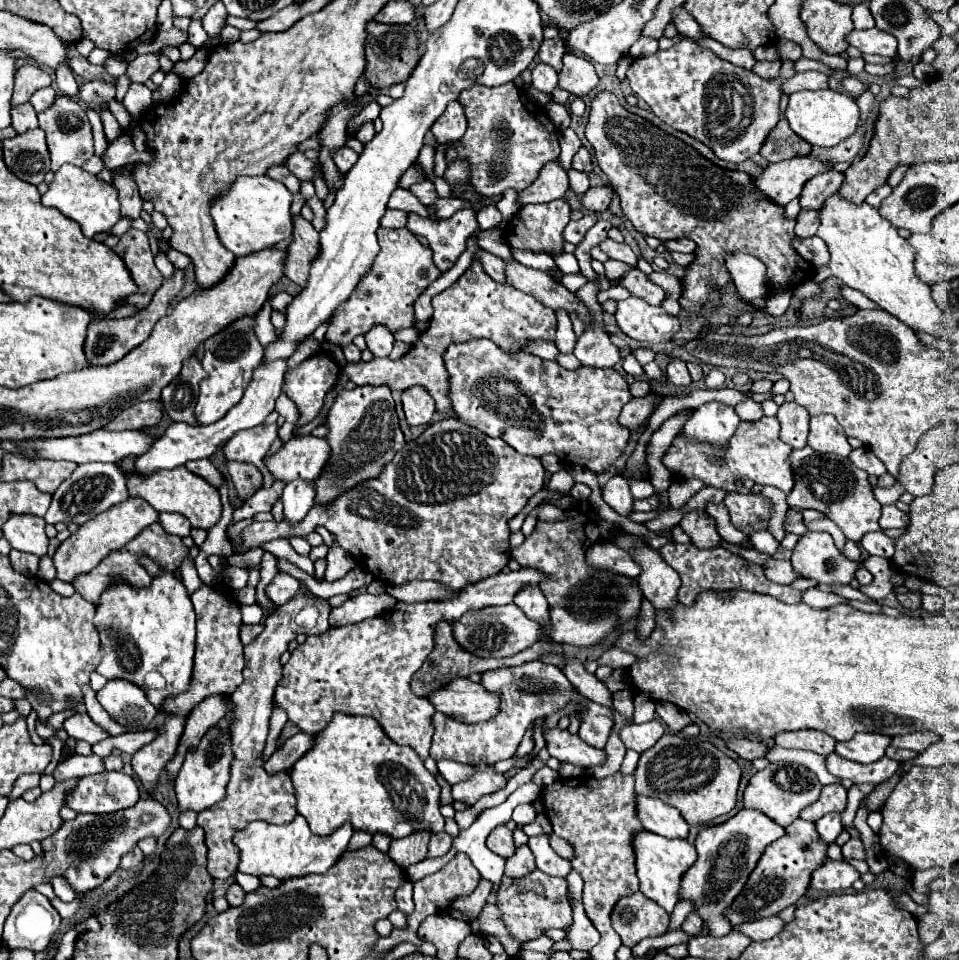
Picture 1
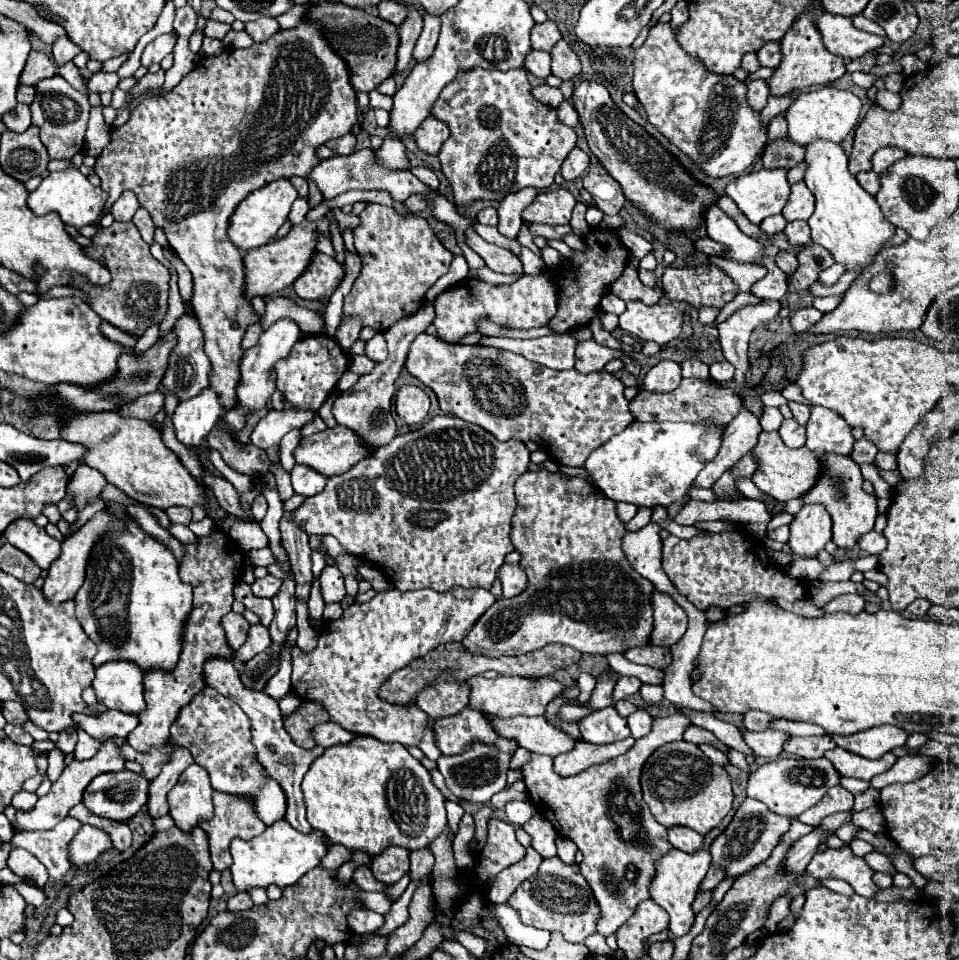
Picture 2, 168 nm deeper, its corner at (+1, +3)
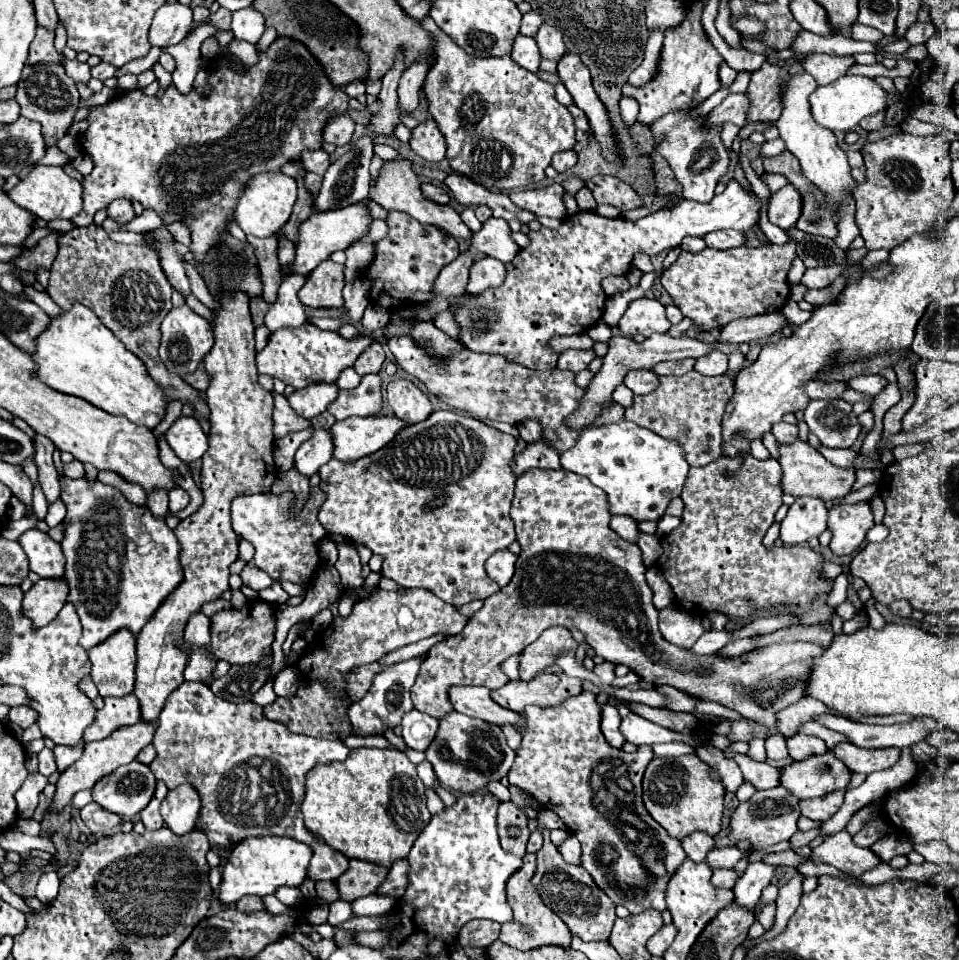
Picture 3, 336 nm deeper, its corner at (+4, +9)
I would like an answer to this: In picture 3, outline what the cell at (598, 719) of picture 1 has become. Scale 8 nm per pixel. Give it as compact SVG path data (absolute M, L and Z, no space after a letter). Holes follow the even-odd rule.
M606 704L602 708L602 734L606 736L608 744L614 748L622 748L626 742L624 736L620 734L620 714L610 704Z

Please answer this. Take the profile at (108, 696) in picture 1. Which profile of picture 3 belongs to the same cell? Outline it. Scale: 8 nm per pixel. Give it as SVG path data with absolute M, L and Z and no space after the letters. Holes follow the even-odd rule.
M120 628L102 644L90 648L88 658L100 696L126 696L134 690L136 636L128 628Z

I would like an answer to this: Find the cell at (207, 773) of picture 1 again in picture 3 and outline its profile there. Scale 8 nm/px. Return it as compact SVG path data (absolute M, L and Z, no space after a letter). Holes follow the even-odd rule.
M188 786L170 790L160 808L164 824L178 836L188 834L194 828L198 812L200 812L200 798L196 796L196 790Z

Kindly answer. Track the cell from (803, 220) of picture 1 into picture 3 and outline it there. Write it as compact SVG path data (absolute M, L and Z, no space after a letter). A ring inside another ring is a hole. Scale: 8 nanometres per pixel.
M794 240L784 246L770 244L766 248L740 246L732 250L704 248L698 254L680 252L678 260L662 272L660 284L684 318L690 318L700 330L710 332L714 328L724 328L736 318L750 318L782 310L790 296L786 274L794 256Z

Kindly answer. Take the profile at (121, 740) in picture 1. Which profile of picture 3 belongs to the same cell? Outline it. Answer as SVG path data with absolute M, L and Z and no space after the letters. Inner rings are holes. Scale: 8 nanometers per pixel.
M78 744L76 748L64 748L64 746L54 746L54 760L58 766L58 772L64 772L70 764L74 764L80 758L80 752L84 744Z

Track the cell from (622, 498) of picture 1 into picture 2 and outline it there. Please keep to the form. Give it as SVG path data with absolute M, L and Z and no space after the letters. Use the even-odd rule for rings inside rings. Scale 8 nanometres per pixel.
M615 502L615 504L617 504L617 516L623 522L629 522L637 514L637 506L631 502Z

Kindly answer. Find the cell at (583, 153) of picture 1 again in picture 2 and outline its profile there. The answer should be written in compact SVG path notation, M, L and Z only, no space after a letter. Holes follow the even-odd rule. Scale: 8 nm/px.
M573 148L571 154L567 154L563 166L561 166L561 174L565 180L573 180L577 176L581 176L589 166L589 156L581 150L581 148Z

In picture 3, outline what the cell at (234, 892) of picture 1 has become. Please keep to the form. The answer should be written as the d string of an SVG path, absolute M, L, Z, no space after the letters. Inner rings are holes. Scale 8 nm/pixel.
M244 896L244 898L236 904L236 908L238 908L240 912L258 912L258 910L264 910L264 902L262 902L262 898L258 898L258 896Z

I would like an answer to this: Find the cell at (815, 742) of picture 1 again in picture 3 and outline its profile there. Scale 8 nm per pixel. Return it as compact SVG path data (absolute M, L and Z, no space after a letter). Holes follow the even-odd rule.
M796 734L792 740L786 740L788 754L792 760L806 760L812 754L824 754L828 752L826 744L816 738L816 736L806 736L806 734Z

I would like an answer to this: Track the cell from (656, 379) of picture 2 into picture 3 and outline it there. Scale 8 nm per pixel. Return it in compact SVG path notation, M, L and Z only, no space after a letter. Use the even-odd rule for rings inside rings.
M632 370L626 374L624 378L624 384L638 396L644 396L644 394L650 394L652 390L656 390L656 384L658 384L658 376L650 370Z

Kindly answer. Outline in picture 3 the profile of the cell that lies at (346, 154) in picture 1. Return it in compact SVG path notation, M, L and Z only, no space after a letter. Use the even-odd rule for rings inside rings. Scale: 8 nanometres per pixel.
M340 114L340 116L332 116L326 124L324 124L324 132L322 132L322 142L332 142L336 146L346 146L352 140L354 134L354 120L348 114Z

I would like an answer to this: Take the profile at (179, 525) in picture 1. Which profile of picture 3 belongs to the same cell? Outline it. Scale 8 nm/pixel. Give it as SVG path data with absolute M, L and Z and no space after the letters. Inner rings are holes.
M172 488L170 490L170 512L172 514L176 514L182 508L186 508L188 502L190 502L190 496L188 496L186 490L182 490L182 488Z

